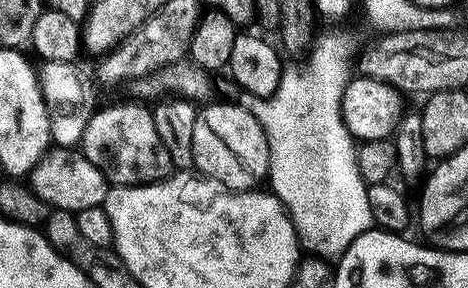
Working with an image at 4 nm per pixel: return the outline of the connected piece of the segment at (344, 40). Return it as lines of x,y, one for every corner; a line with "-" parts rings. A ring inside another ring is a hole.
343,31
318,34
305,58
282,68
278,88
272,96
257,97
245,93
239,99
240,104
255,115
267,135
270,190
289,214
298,236
311,244
310,250
314,254
325,259
338,258
350,243
374,226
367,200
368,185
359,174
355,139
341,115
342,97
353,78
350,60
356,58
358,51
356,41

